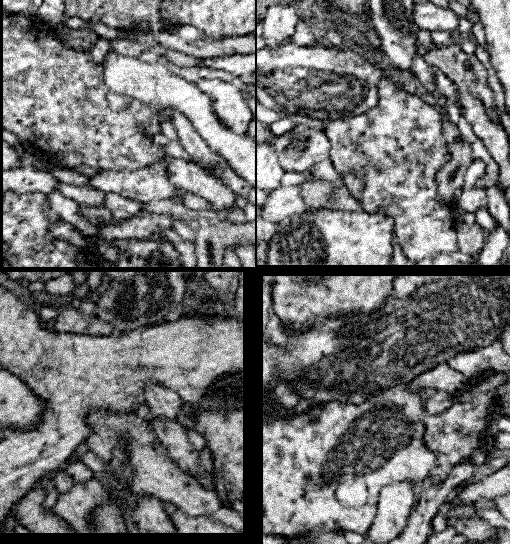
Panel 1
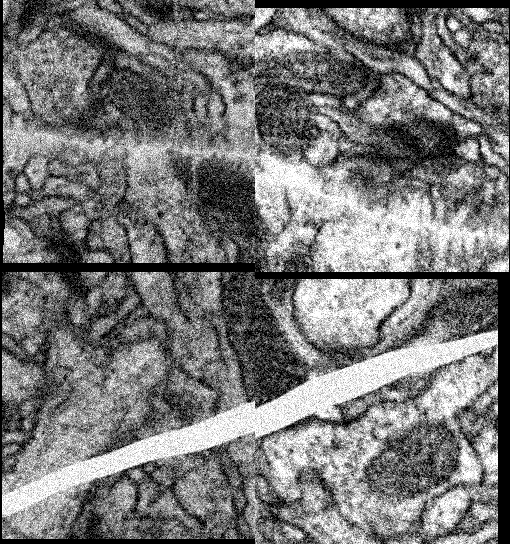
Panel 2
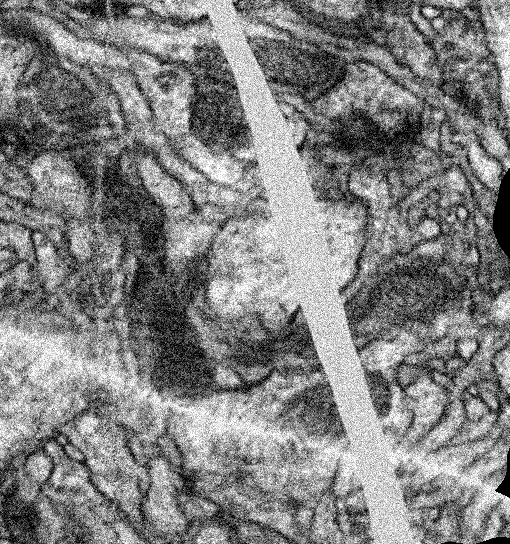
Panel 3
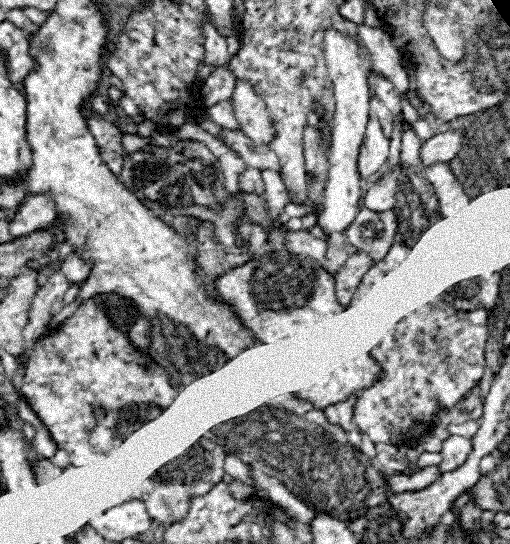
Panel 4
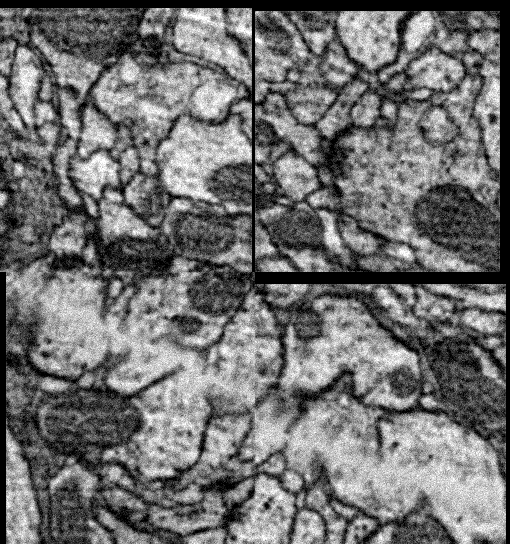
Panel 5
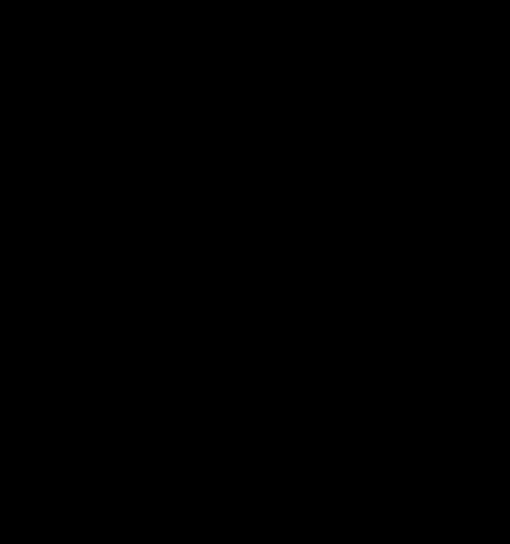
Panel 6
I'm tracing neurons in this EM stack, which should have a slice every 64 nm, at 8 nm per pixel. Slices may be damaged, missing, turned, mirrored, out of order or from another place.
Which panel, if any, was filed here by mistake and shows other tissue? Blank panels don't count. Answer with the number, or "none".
5

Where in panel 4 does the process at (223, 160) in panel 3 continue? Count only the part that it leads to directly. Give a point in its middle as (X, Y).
(342, 194)

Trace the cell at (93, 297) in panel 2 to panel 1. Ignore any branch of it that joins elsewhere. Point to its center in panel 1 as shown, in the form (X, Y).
(64, 285)

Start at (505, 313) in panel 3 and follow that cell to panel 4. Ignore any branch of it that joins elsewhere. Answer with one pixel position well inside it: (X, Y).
(332, 537)

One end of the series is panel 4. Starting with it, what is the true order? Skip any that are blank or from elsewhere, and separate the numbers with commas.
4, 1, 3, 2

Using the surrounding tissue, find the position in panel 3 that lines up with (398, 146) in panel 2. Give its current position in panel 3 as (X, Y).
(361, 134)

